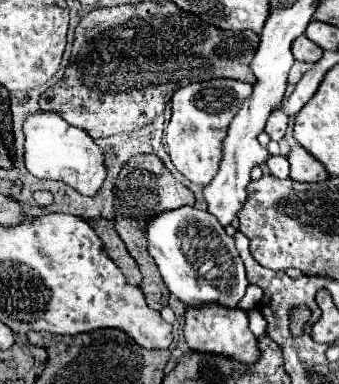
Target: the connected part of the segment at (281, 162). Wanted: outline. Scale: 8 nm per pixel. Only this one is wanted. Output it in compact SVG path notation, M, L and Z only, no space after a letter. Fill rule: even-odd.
M270 155L270 157L266 159L266 167L268 167L270 175L274 175L274 177L278 177L278 179L286 179L286 177L288 177L288 159L282 157L282 155L278 155L278 157Z

